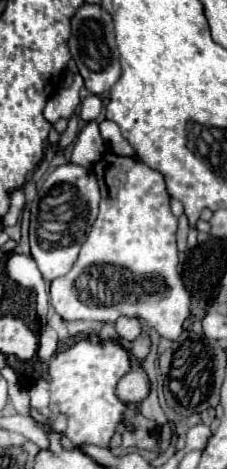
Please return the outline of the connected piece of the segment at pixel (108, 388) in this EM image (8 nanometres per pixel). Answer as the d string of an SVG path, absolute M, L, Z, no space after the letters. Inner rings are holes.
M88 338L76 342L64 352L58 352L50 364L50 412L64 414L68 418L66 436L76 444L108 446L118 422L126 410L126 404L116 396L118 378L130 370L128 350L114 340L100 340L92 344ZM96 390L96 392L94 392Z

